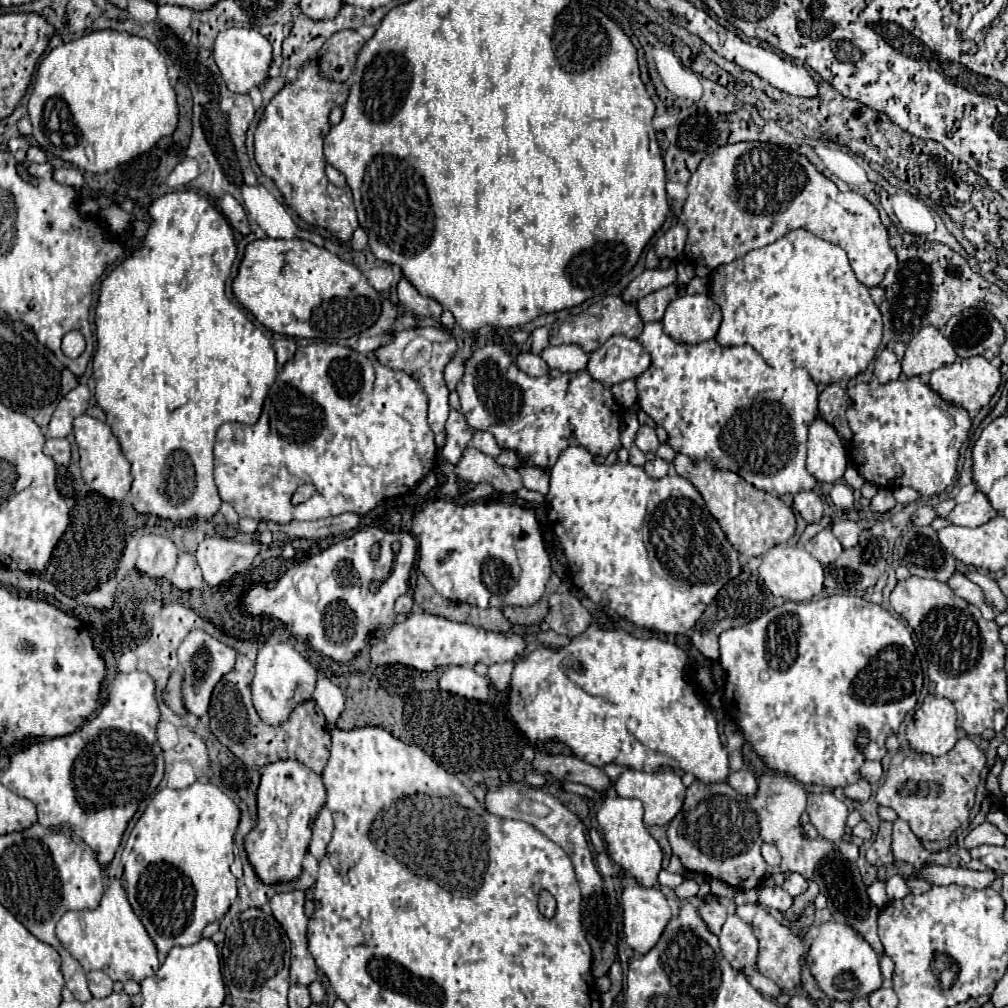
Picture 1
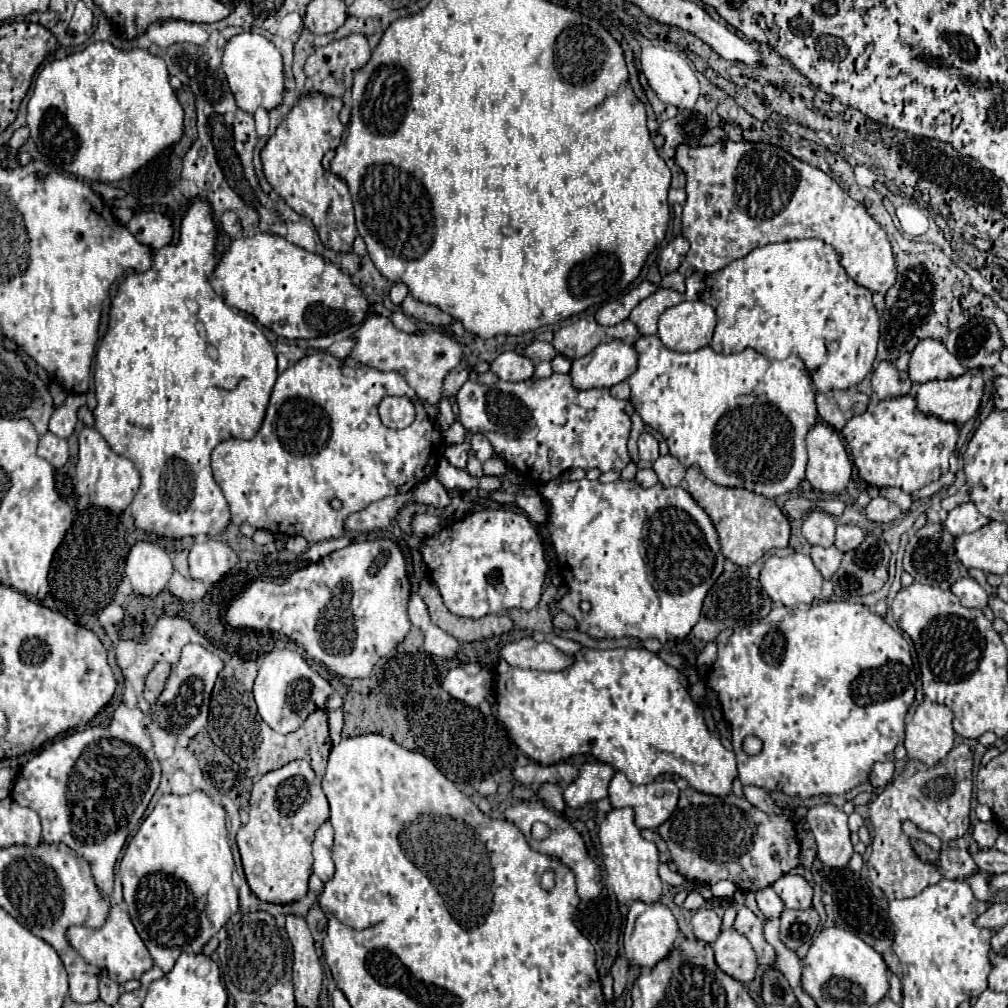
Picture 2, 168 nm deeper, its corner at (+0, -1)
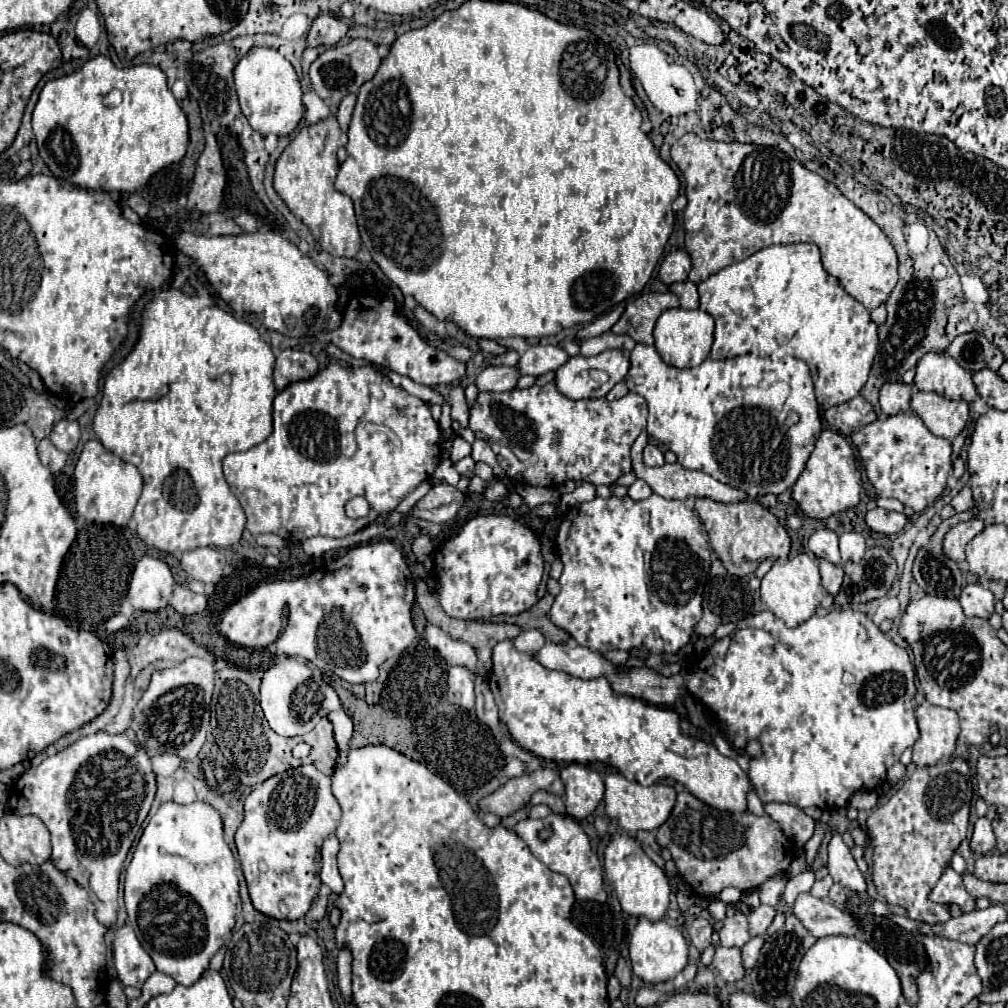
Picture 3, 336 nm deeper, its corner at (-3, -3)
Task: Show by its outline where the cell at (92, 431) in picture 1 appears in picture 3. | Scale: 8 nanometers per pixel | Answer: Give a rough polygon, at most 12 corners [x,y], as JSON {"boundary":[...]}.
{"boundary":[[99,439],[75,467],[85,521],[125,527],[143,479]]}

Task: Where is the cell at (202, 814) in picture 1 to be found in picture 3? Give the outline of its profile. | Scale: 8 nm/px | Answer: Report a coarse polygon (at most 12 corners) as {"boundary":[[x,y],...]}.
{"boundary":[[151,817],[125,873],[129,925],[193,985],[241,911],[223,819]]}

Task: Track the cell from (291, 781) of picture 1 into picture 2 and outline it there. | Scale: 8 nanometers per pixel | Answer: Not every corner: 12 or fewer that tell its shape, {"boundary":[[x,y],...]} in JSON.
{"boundary":[[304,759],[262,775],[236,841],[252,893],[302,899],[330,807]]}

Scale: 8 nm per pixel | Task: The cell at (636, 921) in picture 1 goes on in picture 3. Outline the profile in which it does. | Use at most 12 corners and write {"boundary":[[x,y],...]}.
{"boundary":[[639,917],[629,941],[633,973],[673,979],[687,943],[665,919]]}

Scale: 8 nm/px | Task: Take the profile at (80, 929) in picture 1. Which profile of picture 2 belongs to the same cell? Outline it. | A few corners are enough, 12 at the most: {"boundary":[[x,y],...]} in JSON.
{"boundary":[[120,905],[104,927],[70,927],[68,939],[116,983],[154,965]]}

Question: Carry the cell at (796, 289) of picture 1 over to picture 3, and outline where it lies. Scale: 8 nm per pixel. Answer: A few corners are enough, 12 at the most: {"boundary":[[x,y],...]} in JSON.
{"boundary":[[815,243],[697,285],[711,359],[803,335],[817,401],[865,385],[879,337]]}

